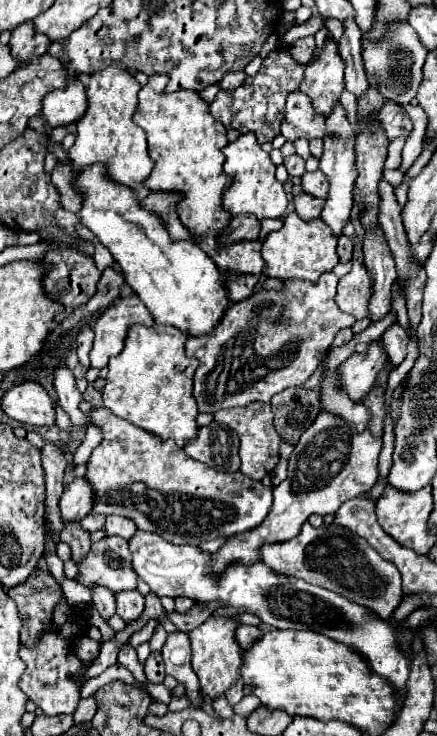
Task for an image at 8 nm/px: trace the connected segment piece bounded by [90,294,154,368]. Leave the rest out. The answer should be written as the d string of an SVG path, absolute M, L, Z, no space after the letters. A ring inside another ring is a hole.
M132 294L128 298L120 298L120 302L116 302L116 306L110 306L96 320L94 348L90 352L92 368L108 366L108 360L122 352L128 330L134 324L154 326L152 314L148 312L148 308L140 302L140 298L136 294Z

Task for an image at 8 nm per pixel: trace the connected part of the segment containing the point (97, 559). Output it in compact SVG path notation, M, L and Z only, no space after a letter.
M106 536L92 544L88 558L78 564L78 580L84 586L102 584L112 592L134 590L136 572L132 570L132 556L128 542L120 536Z

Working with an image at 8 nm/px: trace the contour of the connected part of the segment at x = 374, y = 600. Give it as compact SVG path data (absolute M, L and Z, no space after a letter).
M304 522L298 536L286 542L264 544L260 552L262 562L272 570L338 592L340 596L350 598L352 602L376 610L376 614L384 620L392 616L394 608L402 600L402 580L396 566L388 564L364 538L350 534L350 530L346 528L338 526L332 526L332 530L330 526L314 528L308 522Z

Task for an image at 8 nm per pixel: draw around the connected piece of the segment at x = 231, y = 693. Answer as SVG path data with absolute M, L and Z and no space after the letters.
M238 680L238 682L236 682L236 684L234 684L226 694L224 694L224 698L228 700L230 706L234 706L234 704L238 704L238 702L242 700L242 688L244 688L244 682Z

